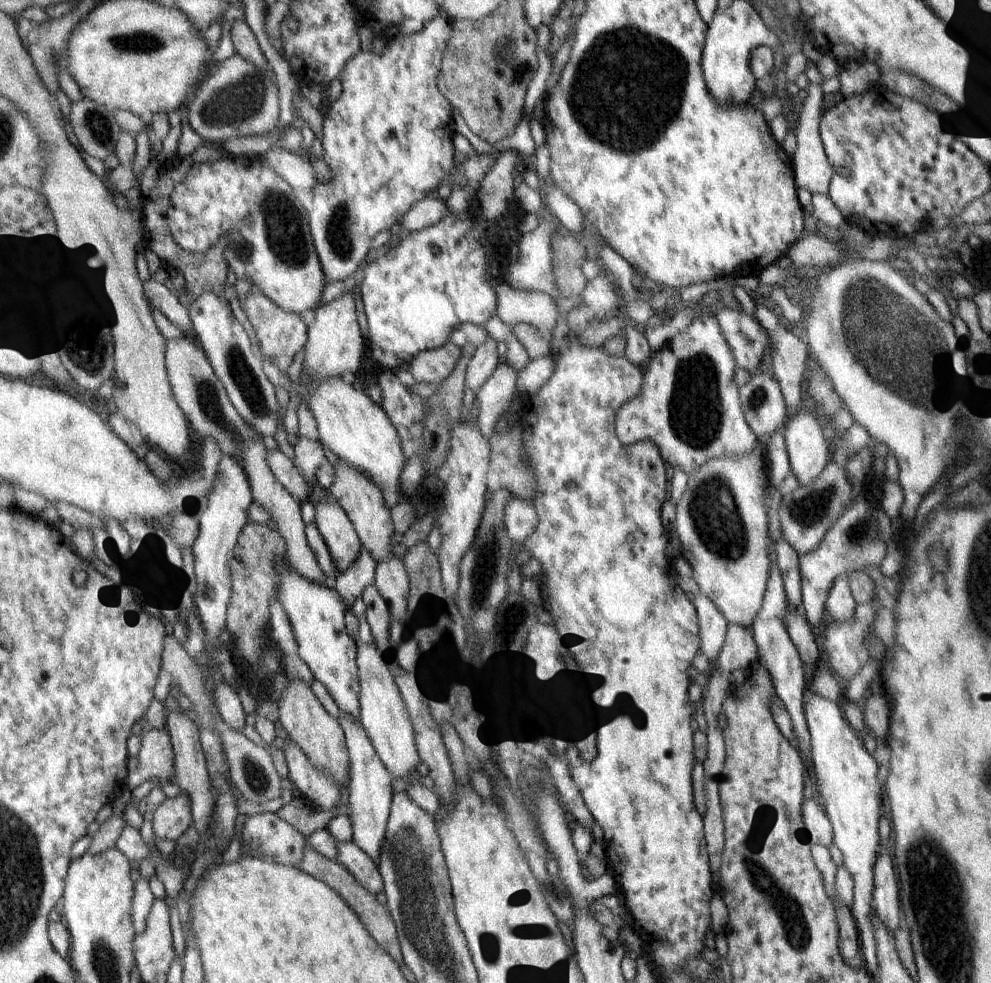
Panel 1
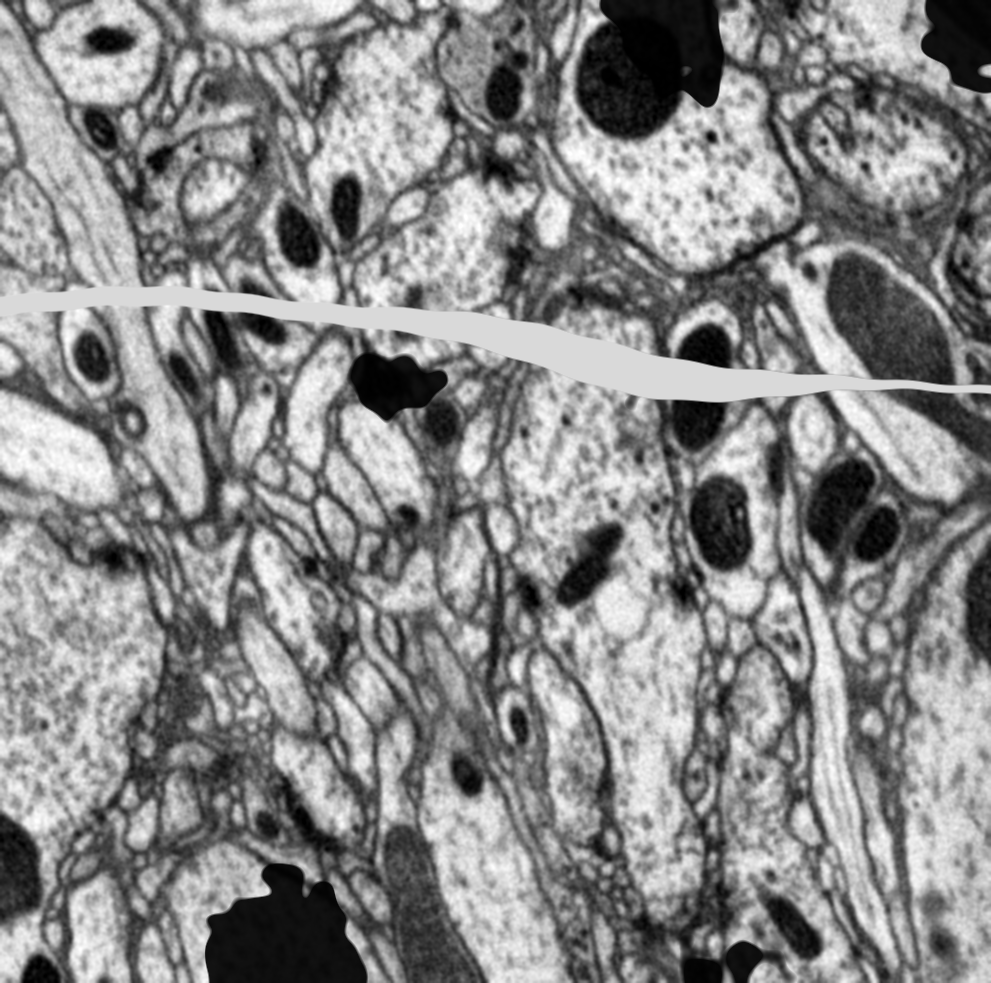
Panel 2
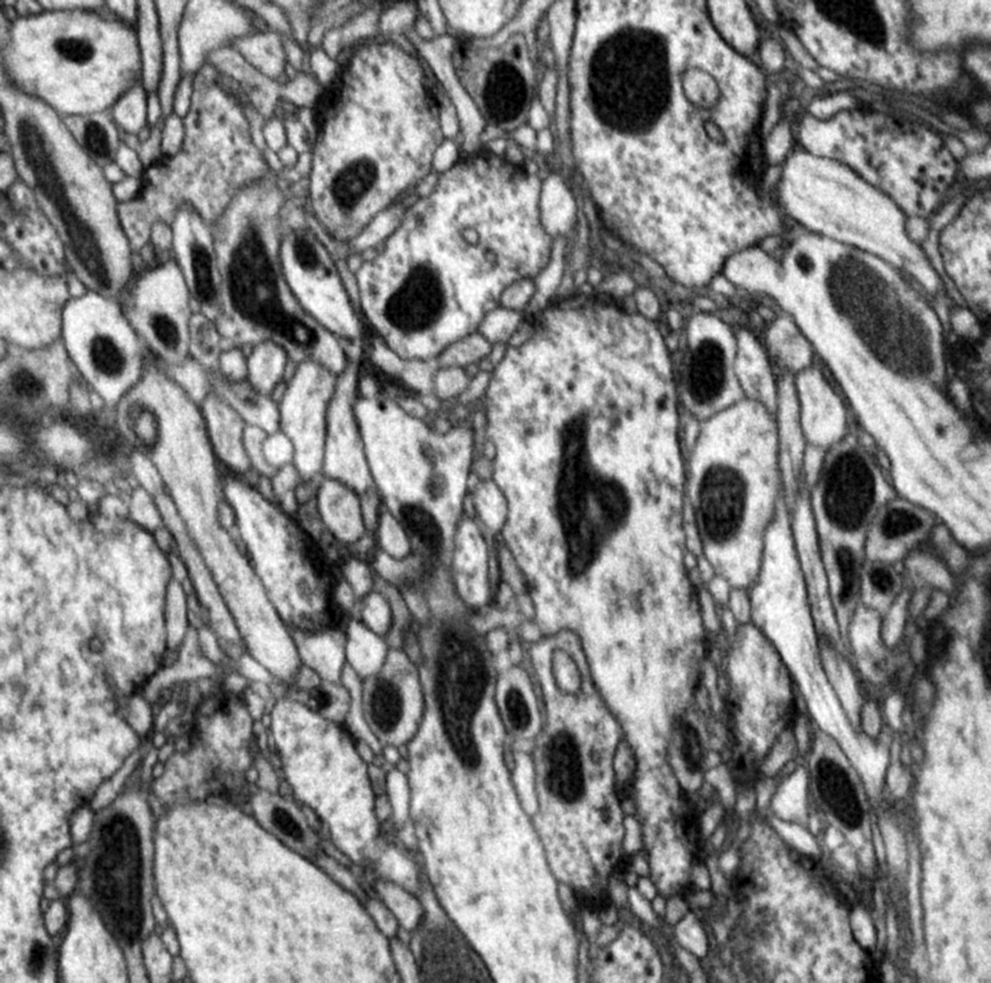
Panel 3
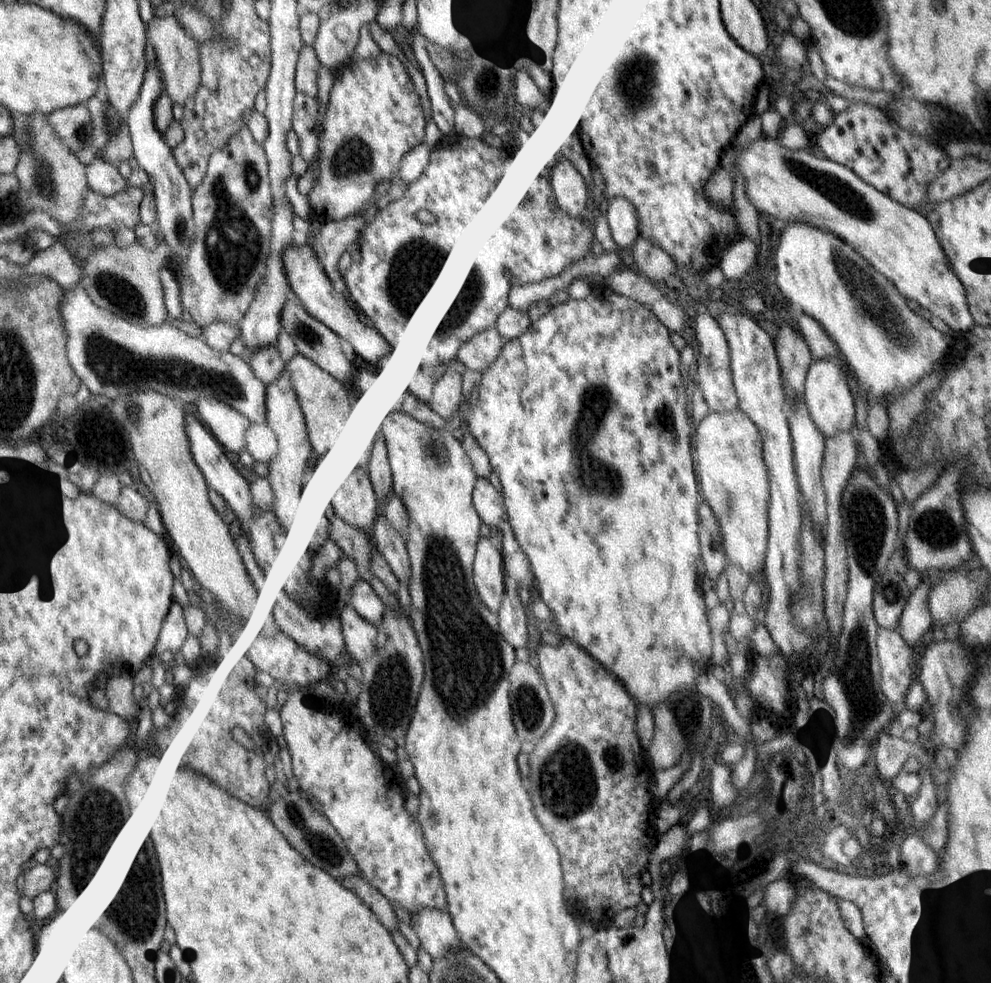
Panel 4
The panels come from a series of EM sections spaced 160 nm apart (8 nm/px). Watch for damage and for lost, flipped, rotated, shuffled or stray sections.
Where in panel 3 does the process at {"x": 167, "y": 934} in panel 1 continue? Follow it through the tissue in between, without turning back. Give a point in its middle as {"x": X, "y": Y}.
{"x": 158, "y": 961}

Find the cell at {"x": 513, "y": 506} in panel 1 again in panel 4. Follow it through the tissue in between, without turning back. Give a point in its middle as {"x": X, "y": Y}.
{"x": 489, "y": 503}

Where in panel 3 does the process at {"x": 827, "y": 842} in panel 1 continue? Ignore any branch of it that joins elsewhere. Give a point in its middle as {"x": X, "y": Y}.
{"x": 791, "y": 802}

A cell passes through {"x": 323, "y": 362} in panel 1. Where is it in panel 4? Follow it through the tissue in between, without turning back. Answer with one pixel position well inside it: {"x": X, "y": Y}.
{"x": 288, "y": 476}

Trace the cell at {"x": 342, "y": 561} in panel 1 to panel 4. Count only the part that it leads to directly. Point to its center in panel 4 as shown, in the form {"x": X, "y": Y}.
{"x": 352, "y": 498}

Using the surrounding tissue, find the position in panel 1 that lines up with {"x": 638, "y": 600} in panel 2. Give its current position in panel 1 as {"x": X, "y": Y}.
{"x": 639, "y": 590}

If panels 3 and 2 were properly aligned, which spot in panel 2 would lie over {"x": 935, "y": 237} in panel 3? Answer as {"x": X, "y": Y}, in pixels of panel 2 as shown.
{"x": 936, "y": 231}

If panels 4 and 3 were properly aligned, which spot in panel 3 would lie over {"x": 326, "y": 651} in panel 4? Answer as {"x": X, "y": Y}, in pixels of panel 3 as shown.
{"x": 320, "y": 647}

